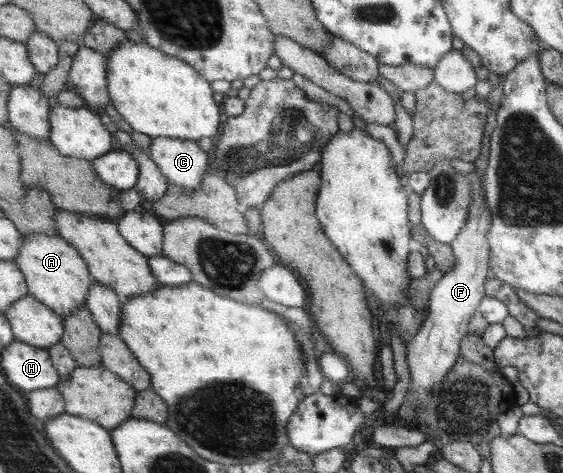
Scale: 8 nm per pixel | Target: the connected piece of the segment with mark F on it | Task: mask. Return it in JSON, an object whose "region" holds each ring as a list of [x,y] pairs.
{"region":[[[475,171],[467,175],[472,188],[473,200],[468,206],[468,219],[460,235],[450,244],[453,247],[456,263],[453,270],[444,273],[443,280],[431,293],[427,304],[427,315],[421,321],[419,334],[408,345],[408,360],[404,363],[407,372],[413,376],[413,392],[417,392],[417,404],[429,398],[431,389],[445,378],[450,368],[456,365],[461,356],[461,338],[469,334],[469,323],[478,312],[486,297],[485,283],[492,277],[492,246],[489,233],[493,226],[493,213],[488,203],[486,176],[482,179]]]}

